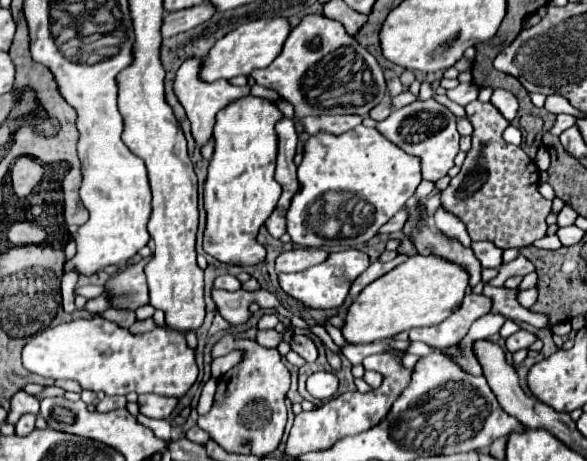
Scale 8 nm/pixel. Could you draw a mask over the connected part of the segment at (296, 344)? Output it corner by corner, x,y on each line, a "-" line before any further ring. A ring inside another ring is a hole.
296,333
294,335
294,341
290,343
290,347
294,347
292,351
296,351
300,357
304,357
308,363
310,361
316,361
316,357
318,357
318,349
316,349
316,345
314,345
314,341
308,337
308,335
302,335
302,333
-
300,337
306,337
308,341
302,341

